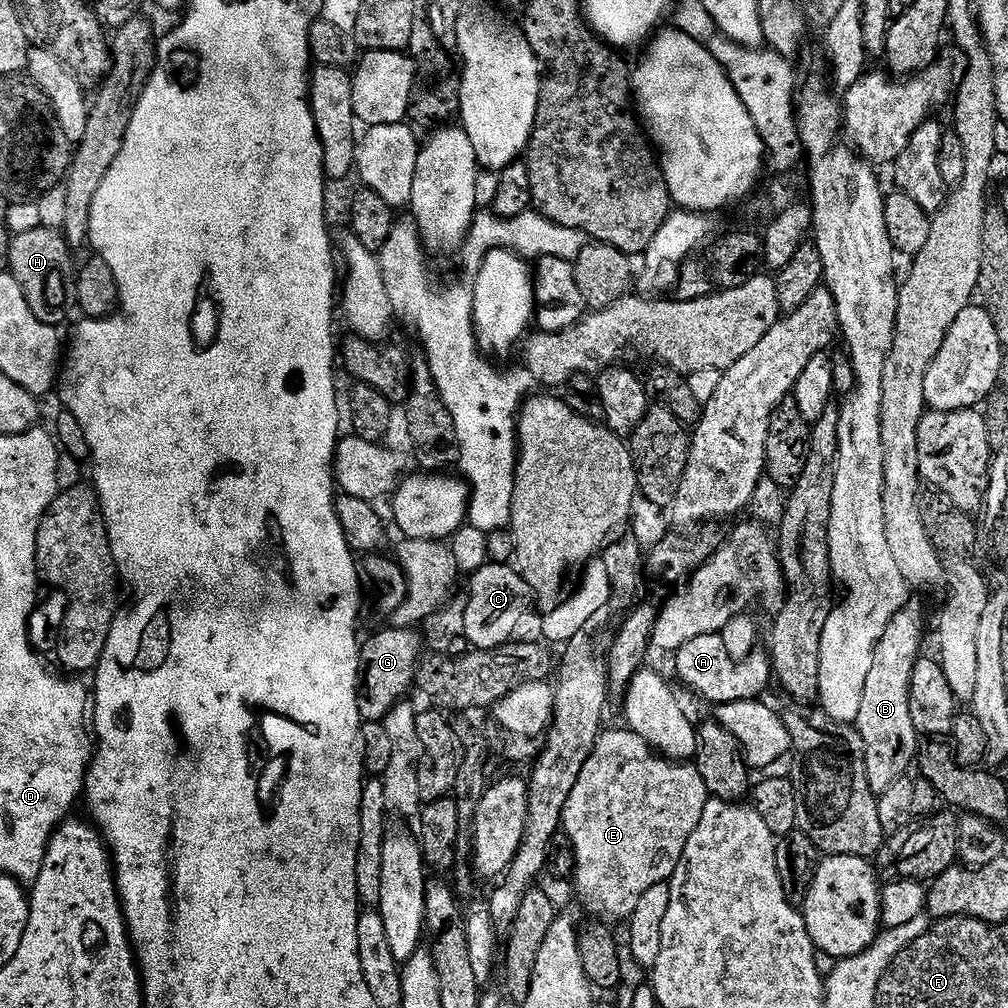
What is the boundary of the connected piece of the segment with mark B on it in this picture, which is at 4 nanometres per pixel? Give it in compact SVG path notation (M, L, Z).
M909 602L905 608L902 608L898 614L894 614L894 618L890 622L890 626L886 626L886 634L882 634L882 638L876 643L876 653L874 654L874 666L870 666L870 674L866 674L866 690L862 690L862 710L858 710L858 718L854 721L854 727L860 732L860 740L864 744L864 757L866 758L866 770L868 771L868 781L873 792L879 794L886 790L886 786L893 784L898 778L902 778L909 771L908 767L913 767L914 761L918 756L918 733L914 726L914 718L910 718L910 674L914 674L914 666L922 655L922 647L924 644L924 608L916 602Z

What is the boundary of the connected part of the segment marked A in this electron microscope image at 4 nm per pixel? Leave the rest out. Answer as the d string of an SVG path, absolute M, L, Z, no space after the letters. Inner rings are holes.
M702 634L702 638L694 638L686 642L674 654L676 660L676 676L692 692L697 692L712 706L738 702L739 700L759 701L767 690L768 683L774 680L772 661L764 650L757 650L748 655L748 659L737 662L726 652L726 642L718 634Z

